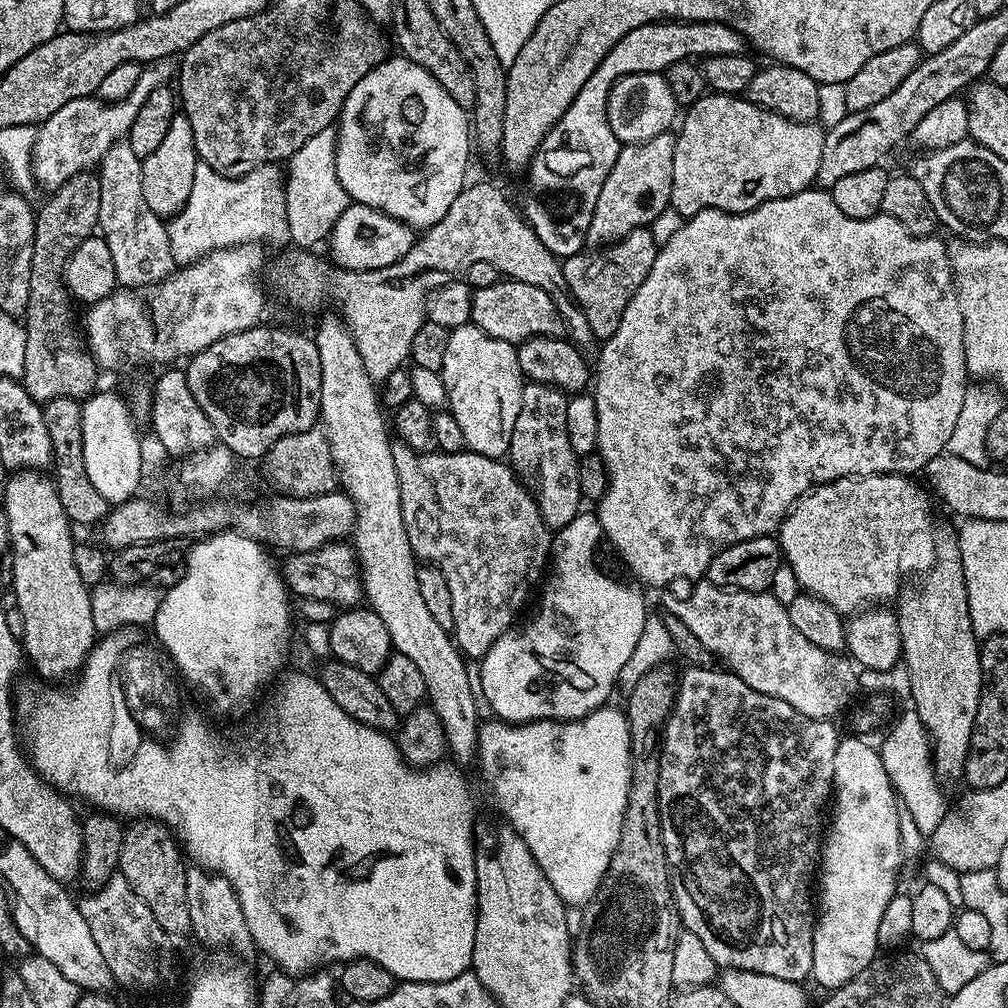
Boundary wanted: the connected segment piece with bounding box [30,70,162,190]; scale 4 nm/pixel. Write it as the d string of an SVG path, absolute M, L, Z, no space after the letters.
M152 70L141 71L134 90L124 99L112 103L96 98L66 102L62 110L54 110L54 114L36 128L36 140L31 145L30 173L42 187L57 190L92 170L88 168L95 169L112 147L127 137L134 118L138 118L138 110L142 110L142 102L146 102L150 90L162 84L158 73L148 71Z

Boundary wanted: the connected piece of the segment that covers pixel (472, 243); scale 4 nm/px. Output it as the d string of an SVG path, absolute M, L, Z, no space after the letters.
M469 183L454 198L450 210L442 214L442 218L434 226L423 229L424 236L415 241L412 249L398 262L390 266L382 266L378 270L355 272L338 268L323 255L315 256L315 251L307 247L288 246L268 264L268 284L272 292L280 300L285 300L289 309L297 308L300 312L320 312L323 308L333 308L345 330L350 334L354 346L358 346L358 354L362 354L366 374L370 374L373 382L382 382L392 372L401 371L403 360L409 359L414 342L414 334L426 322L430 297L441 288L461 279L474 262L490 262L505 277L517 280L530 286L538 286L542 290L556 294L564 288L564 269L561 261L547 251L540 240L534 238L530 228L520 221L514 205L500 188L492 184Z

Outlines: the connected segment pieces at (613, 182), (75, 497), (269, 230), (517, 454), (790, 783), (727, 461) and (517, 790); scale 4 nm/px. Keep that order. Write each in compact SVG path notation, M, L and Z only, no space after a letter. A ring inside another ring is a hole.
M666 131L646 142L621 147L610 174L606 174L606 182L602 182L602 194L598 194L598 206L594 206L594 218L590 218L589 245L615 244L634 230L648 228L670 207L674 186L675 145L676 136Z
M58 398L43 405L44 421L48 431L47 447L52 448L52 468L62 510L66 510L73 525L99 525L110 511L110 505L86 475L86 462L82 458L82 404L79 400ZM56 471L56 472L55 472Z
M208 162L197 163L190 198L174 220L180 224L204 224L204 236L173 235L175 263L195 264L203 256L224 249L236 250L244 246L240 244L252 244L255 240L284 240L288 236L285 173L278 169L276 164L257 164L249 167L245 176L232 176L236 174L225 174Z
M525 383L522 410L514 422L514 434L506 457L515 477L531 492L549 530L564 530L580 512L580 461L566 434L566 406L569 397L548 384Z
M695 666L685 667L682 677L679 679L678 693L676 695L676 705L672 707L672 714L668 718L668 723L664 726L664 735L660 745L660 773L658 774L658 800L660 802L660 841L666 850L668 866L674 873L674 891L676 894L676 904L680 910L681 925L687 931L693 932L702 940L702 944L709 952L710 957L716 964L724 970L737 968L746 972L757 972L758 974L770 974L774 978L783 980L794 980L804 982L811 977L812 963L814 962L814 930L816 929L816 917L818 915L817 905L814 903L814 881L818 876L818 861L820 858L820 849L822 847L822 833L826 828L826 812L824 816L824 807L829 807L830 797L833 795L832 779L834 778L834 754L838 750L841 737L836 736L835 723L831 719L816 720L814 717L807 717L806 714L799 713L789 702L779 700L770 694L759 693L758 690L751 689L750 686L736 676L736 673L729 670L719 672L716 666L707 668L698 668Z
M809 190L786 198L771 200L749 212L723 212L717 208L707 208L687 217L677 233L665 244L659 245L654 258L654 266L650 266L650 274L646 274L646 282L642 282L642 286L638 286L634 298L630 298L630 302L622 314L622 322L618 322L618 330L614 330L612 337L599 345L600 357L594 360L594 388L596 384L594 399L598 412L596 452L604 460L604 469L608 474L604 495L598 501L601 524L599 527L602 529L603 535L607 539L609 536L613 546L624 555L625 562L630 567L636 568L636 576L642 583L653 584L654 587L660 588L663 584L674 583L679 576L684 580L690 580L689 582L699 581L707 573L717 552L755 536L775 533L784 523L785 517L796 507L798 501L807 496L813 488L847 476L916 474L916 471L919 473L924 470L932 458L947 449L950 434L958 422L958 414L962 411L962 398L966 398L970 373L964 357L962 310L958 310L956 286L952 282L948 244L936 239L935 235L912 236L906 230L906 226L902 226L902 222L883 214L871 216L865 220L846 218L846 214L842 214L842 210L838 210L837 204L834 203L831 191Z
M601 706L579 718L569 720L564 718L533 718L527 722L505 722L500 718L492 718L496 720L490 721L489 724L481 723L478 728L478 740L480 736L480 772L484 775L485 782L492 787L492 796L496 799L501 814L512 823L510 825L511 831L523 840L525 846L532 852L532 857L538 862L542 874L546 874L546 878L550 878L554 890L568 906L587 905L595 896L612 866L612 859L616 856L616 851L620 846L620 836L624 830L628 795L632 786L632 734L628 728L627 715L621 709L619 712L616 708L608 707Z

